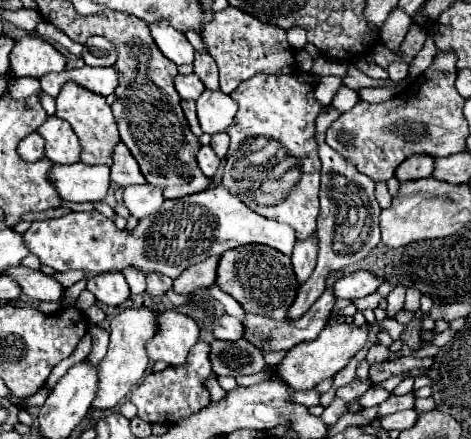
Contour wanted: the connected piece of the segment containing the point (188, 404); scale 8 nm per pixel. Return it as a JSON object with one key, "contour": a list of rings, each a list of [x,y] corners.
{"contour":[[[200,340],[188,356],[188,362],[184,366],[170,366],[164,372],[152,372],[148,374],[130,394],[130,400],[136,404],[138,408],[138,418],[142,418],[144,422],[160,422],[160,420],[168,420],[168,422],[176,422],[182,418],[188,418],[196,412],[200,412],[202,408],[206,408],[210,404],[210,392],[204,386],[206,380],[210,378],[218,378],[214,376],[214,370],[210,368],[210,342]]]}

